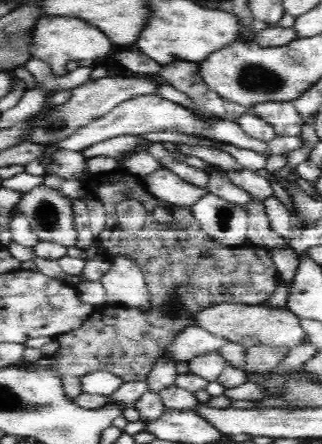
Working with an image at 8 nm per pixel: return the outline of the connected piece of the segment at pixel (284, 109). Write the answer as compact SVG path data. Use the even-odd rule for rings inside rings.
M269 101L253 107L251 111L271 124L276 131L276 135L304 135L303 118L301 118L301 114L297 112L297 108L291 101Z

